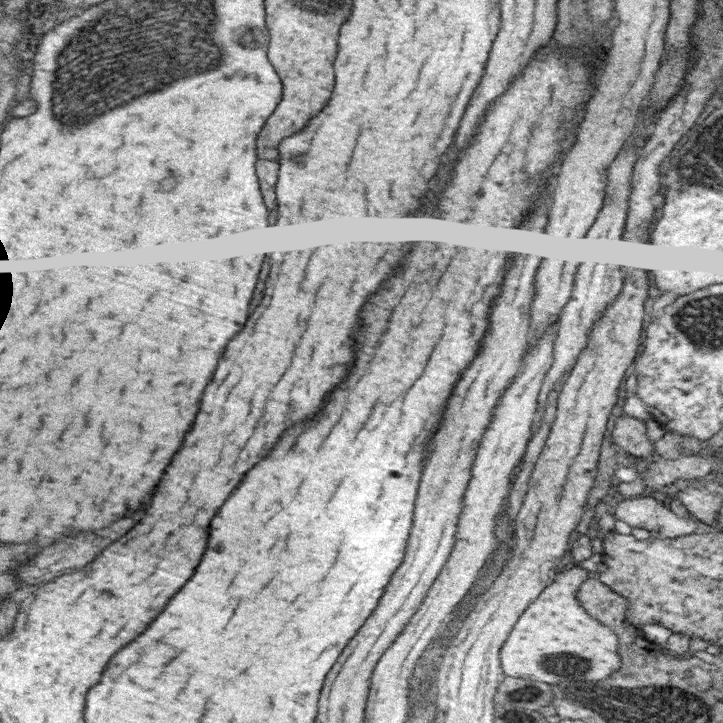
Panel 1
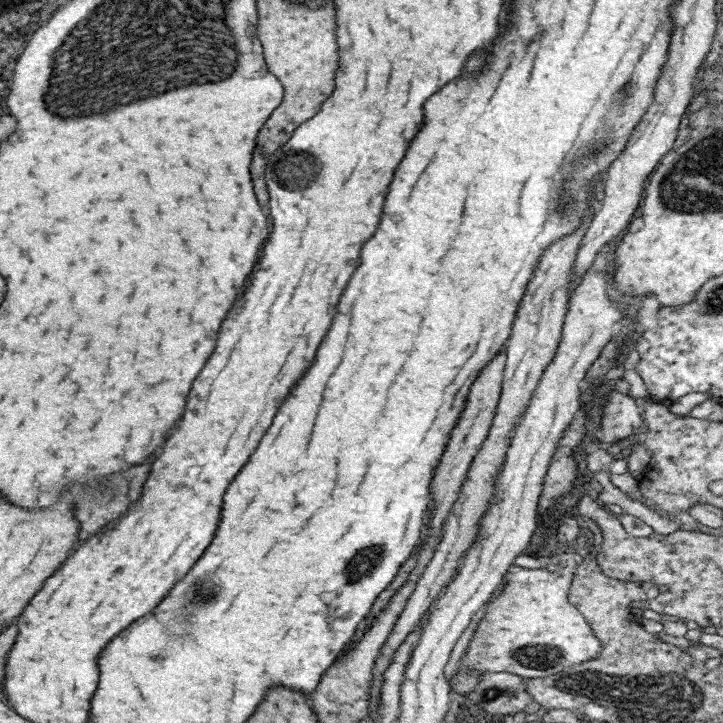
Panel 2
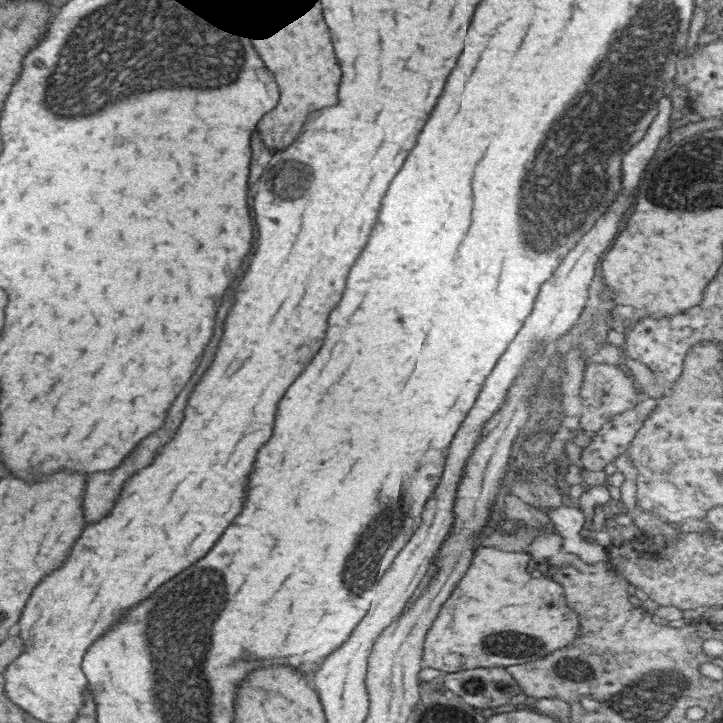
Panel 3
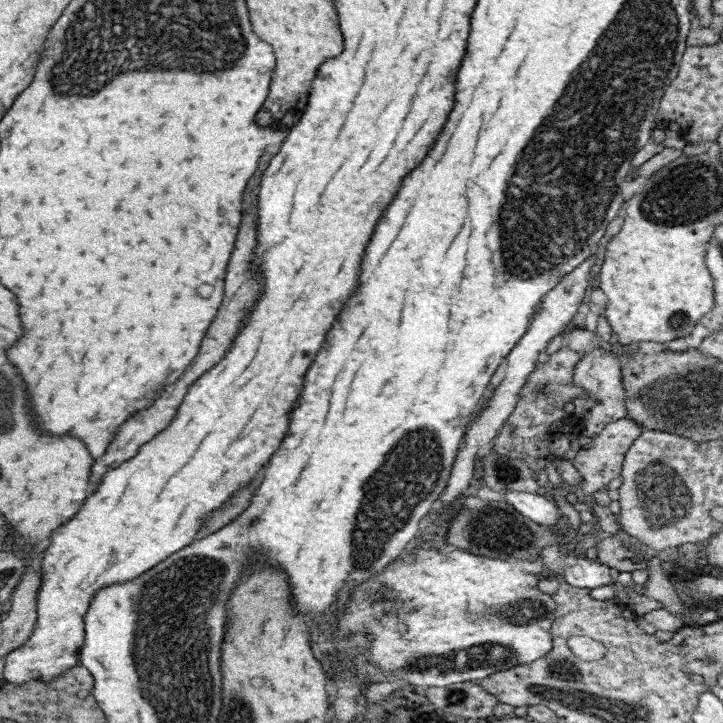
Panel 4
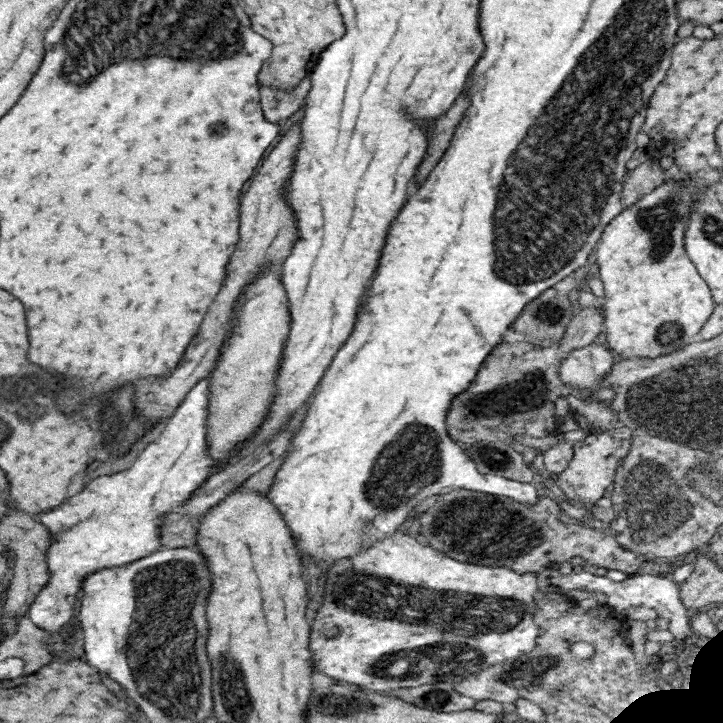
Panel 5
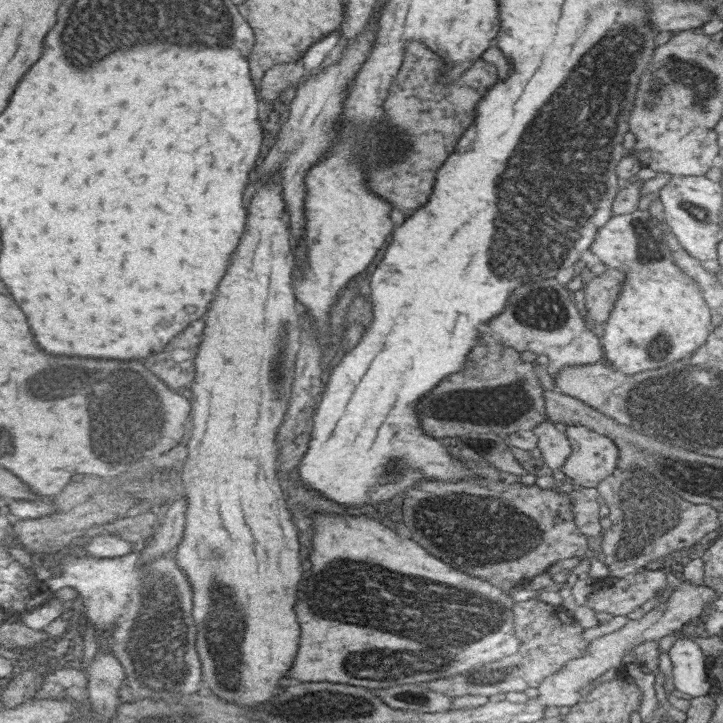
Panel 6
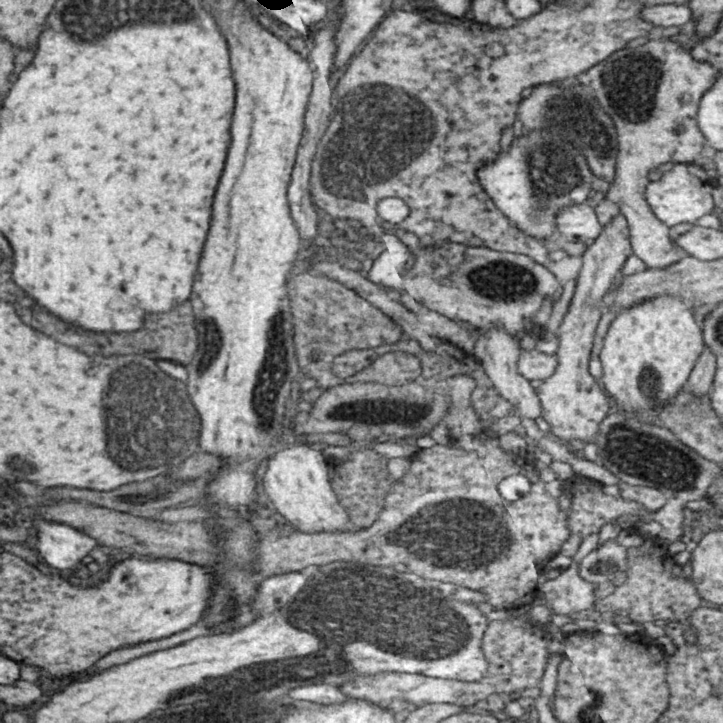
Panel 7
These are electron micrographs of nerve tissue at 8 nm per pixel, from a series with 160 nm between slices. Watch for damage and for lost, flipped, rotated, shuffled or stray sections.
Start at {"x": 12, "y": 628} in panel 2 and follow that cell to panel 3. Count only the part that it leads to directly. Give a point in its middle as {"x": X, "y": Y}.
{"x": 7, "y": 716}

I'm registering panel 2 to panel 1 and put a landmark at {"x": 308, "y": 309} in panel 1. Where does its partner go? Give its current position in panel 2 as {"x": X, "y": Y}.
{"x": 308, "y": 299}

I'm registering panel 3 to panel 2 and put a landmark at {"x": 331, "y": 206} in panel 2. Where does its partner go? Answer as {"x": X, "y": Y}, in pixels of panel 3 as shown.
{"x": 329, "y": 216}

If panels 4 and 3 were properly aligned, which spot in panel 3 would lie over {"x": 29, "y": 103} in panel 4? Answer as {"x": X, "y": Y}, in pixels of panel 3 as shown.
{"x": 27, "y": 113}

